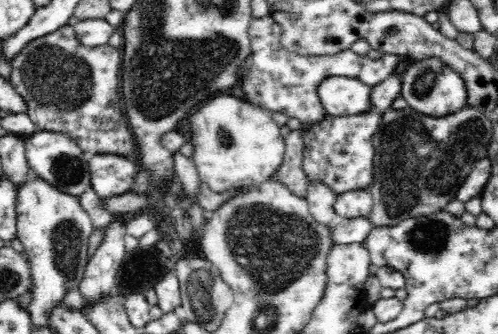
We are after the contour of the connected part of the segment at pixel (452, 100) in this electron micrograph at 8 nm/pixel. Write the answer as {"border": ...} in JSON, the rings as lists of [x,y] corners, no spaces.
{"border":[[[433,56],[424,60],[415,60],[405,70],[402,75],[401,96],[416,112],[433,117],[452,114],[467,104],[467,90],[463,78]]]}

